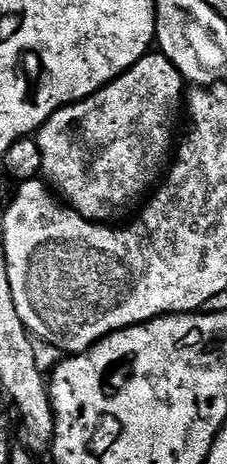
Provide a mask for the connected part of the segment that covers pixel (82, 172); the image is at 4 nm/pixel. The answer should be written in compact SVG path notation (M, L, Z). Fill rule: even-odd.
M150 53L91 97L56 111L35 135L43 157L41 169L44 178L52 184L56 194L84 219L102 225L112 224L112 219L127 214L133 206L136 208L166 174L175 151L173 130L177 127L177 110L180 107L182 110L186 87L179 69L171 65L166 55Z

